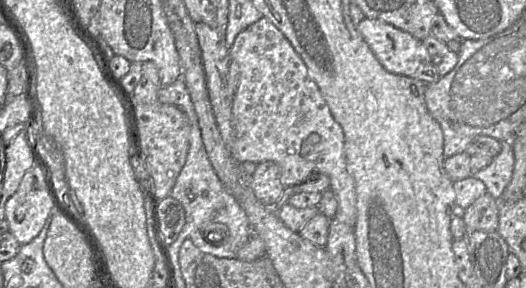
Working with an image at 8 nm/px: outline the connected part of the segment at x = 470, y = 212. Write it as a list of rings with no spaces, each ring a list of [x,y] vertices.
[[[486,192],[461,211],[466,227],[466,235],[475,231],[495,232],[498,229],[499,209],[496,199]]]

